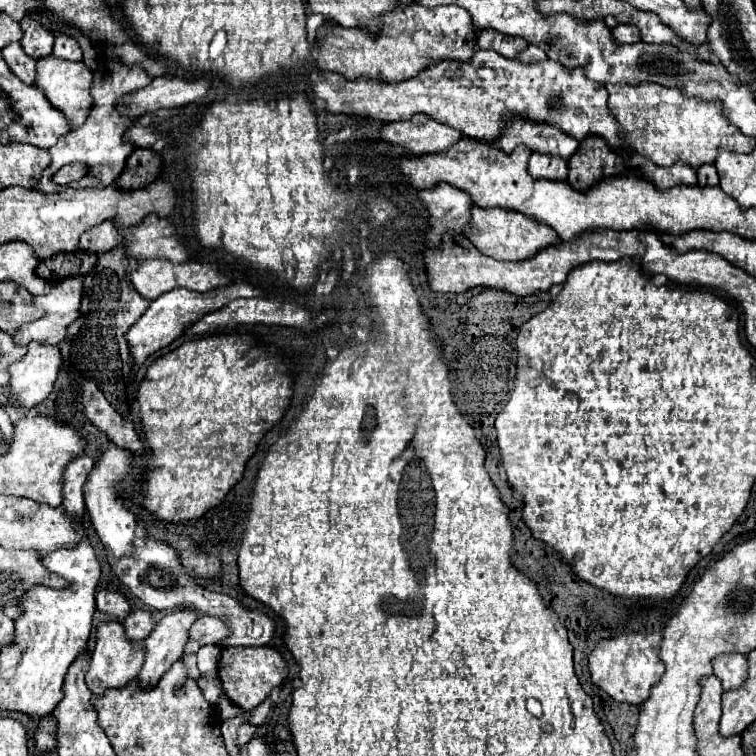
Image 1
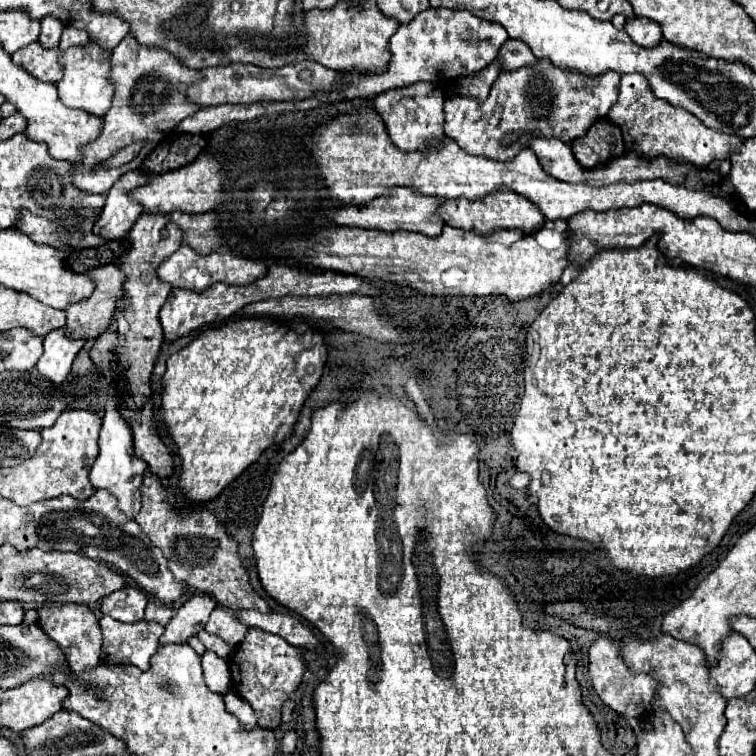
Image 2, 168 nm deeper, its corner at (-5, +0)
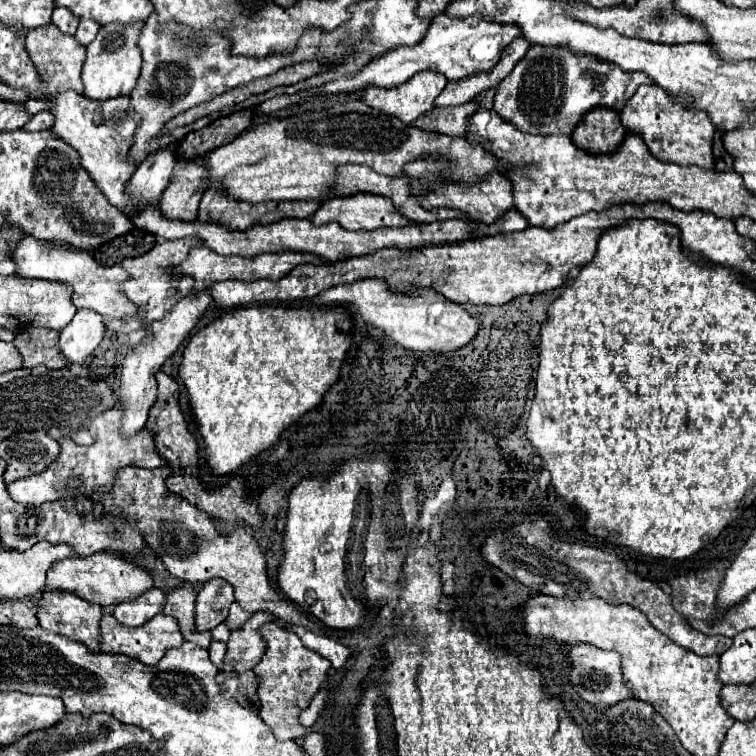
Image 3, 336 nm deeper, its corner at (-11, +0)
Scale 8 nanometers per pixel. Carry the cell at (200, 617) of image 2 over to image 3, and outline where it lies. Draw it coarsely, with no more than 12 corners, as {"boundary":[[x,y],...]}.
{"boundary":[[206,582],[196,596],[194,630],[212,630],[228,616],[234,590]]}

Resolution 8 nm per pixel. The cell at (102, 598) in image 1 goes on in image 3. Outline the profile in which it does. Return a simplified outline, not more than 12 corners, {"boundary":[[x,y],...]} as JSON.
{"boundary":[[150,588],[118,602],[112,616],[122,626],[142,626],[162,612],[166,594]]}

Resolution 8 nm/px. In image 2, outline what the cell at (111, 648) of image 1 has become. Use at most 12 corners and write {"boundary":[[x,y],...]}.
{"boundary":[[102,616],[102,664],[150,668],[162,624]]}

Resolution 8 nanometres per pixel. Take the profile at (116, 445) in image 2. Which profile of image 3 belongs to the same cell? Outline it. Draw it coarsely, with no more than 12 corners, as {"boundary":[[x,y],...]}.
{"boundary":[[182,298],[128,352],[116,392],[120,434],[136,436],[156,400],[154,372],[208,308]]}

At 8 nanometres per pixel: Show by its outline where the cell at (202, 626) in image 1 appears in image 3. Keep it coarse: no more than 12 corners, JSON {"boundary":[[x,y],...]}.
{"boundary":[[236,602],[230,606],[228,630],[242,628],[252,614],[242,610]]}

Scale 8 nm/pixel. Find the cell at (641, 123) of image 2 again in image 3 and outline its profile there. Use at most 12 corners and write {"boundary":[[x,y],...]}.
{"boundary":[[656,84],[620,112],[664,162],[714,168],[716,128]]}

